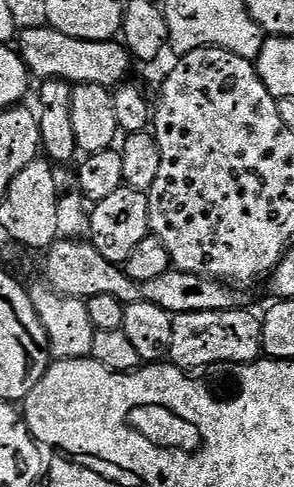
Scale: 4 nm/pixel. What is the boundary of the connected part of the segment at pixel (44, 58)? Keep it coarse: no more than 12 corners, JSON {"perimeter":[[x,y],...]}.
{"perimeter":[[53,27],[19,32],[37,80],[123,84],[123,42],[82,41]]}

